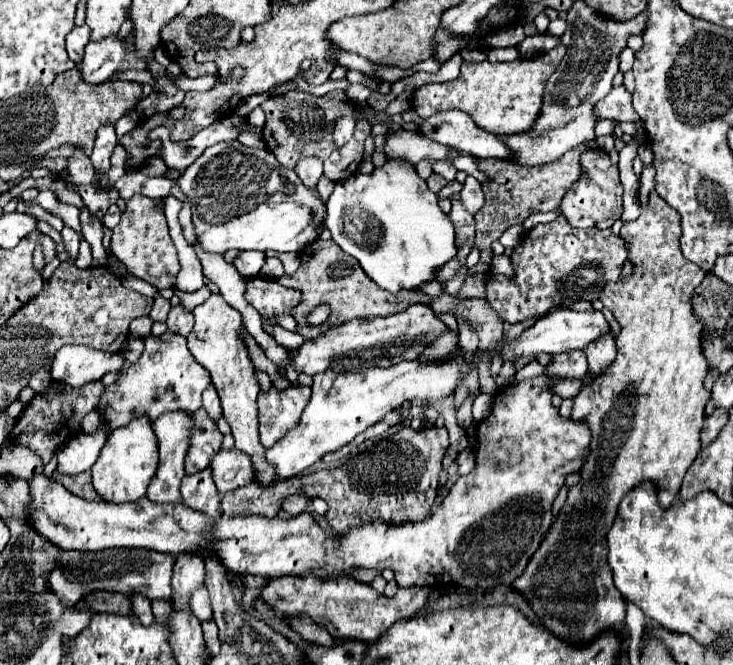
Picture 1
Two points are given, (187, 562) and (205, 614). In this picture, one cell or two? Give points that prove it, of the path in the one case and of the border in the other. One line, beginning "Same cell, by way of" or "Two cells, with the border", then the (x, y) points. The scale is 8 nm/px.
Two cells, with the border (189, 606), (189, 598), (192, 596), (193, 590), (198, 590), (205, 586)

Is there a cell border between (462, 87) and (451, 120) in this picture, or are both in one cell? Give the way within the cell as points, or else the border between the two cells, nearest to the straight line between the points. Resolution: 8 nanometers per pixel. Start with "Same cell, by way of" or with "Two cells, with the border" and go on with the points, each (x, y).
Two cells, with the border (411, 108), (424, 119), (429, 119), (432, 115), (439, 112), (459, 109), (467, 113), (467, 116), (470, 116), (474, 123), (482, 129), (501, 136)

